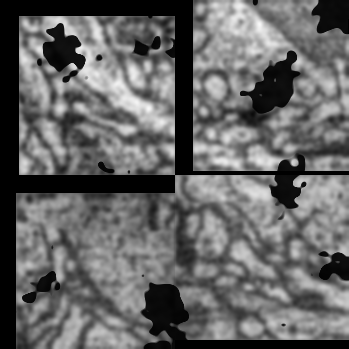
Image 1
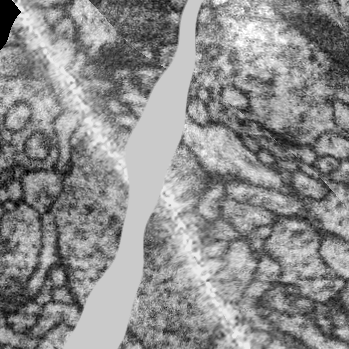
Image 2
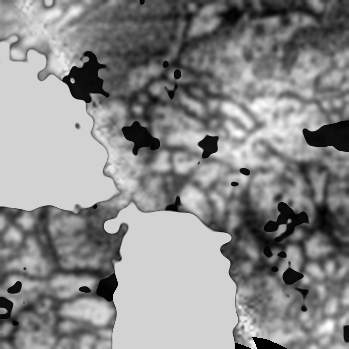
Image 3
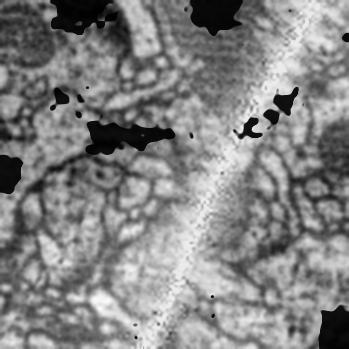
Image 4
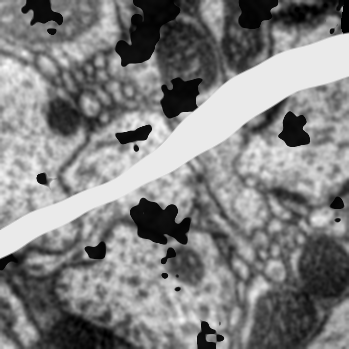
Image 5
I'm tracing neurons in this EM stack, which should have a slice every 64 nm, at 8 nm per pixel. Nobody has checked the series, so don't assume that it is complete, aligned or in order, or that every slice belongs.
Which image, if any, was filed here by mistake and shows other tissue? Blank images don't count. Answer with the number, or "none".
5

